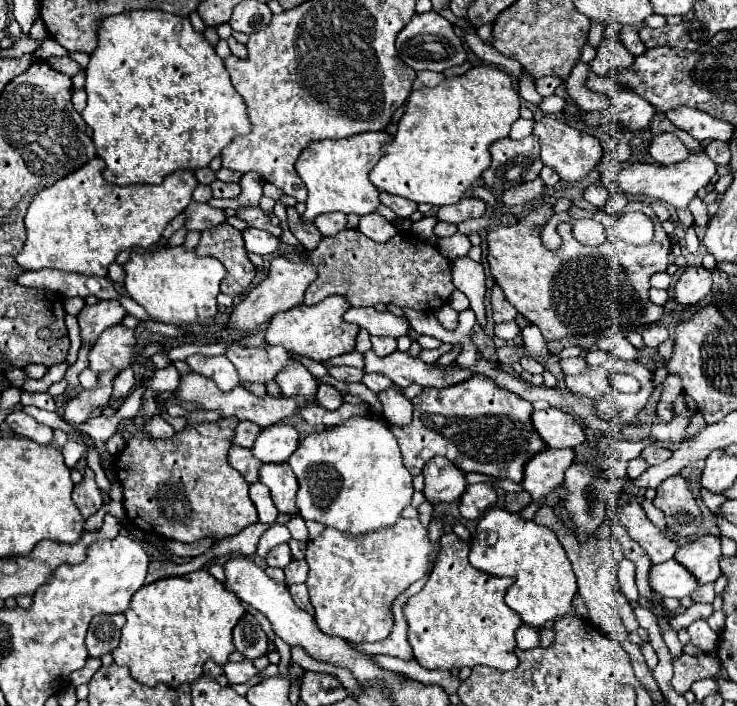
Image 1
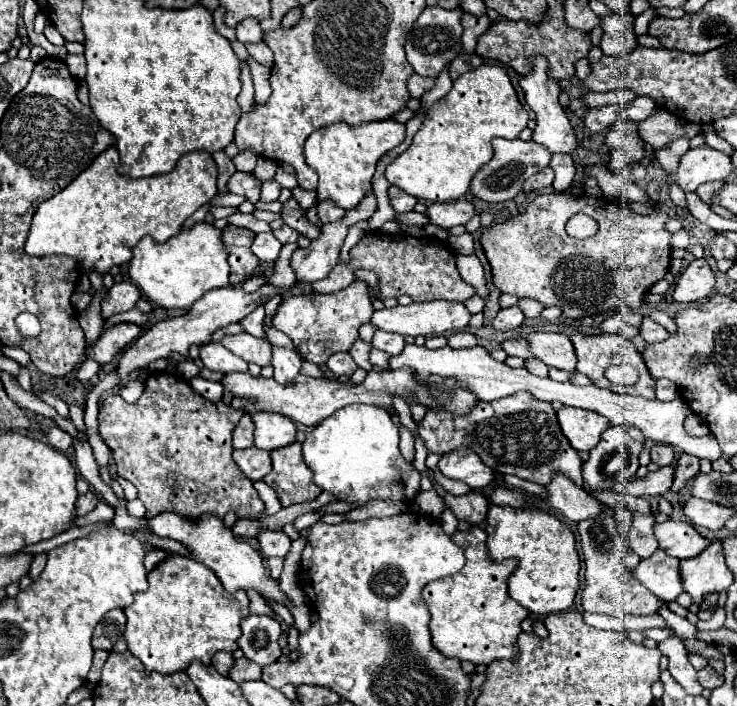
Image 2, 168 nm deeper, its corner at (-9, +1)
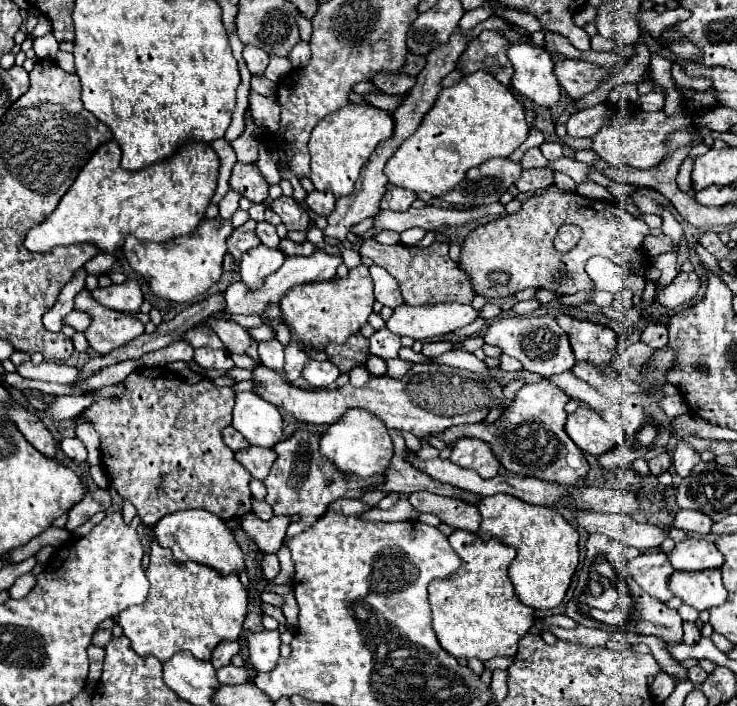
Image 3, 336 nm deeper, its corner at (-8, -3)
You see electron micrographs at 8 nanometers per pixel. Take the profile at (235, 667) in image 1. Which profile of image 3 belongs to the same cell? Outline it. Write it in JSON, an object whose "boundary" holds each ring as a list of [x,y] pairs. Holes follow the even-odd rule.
{"boundary":[[[226,665],[224,669],[218,671],[218,679],[222,685],[240,685],[240,683],[248,681],[248,669]]]}

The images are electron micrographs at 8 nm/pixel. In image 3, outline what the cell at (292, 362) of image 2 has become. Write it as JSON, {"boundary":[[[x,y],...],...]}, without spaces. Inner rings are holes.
{"boundary":[[[260,341],[258,353],[262,365],[266,365],[268,369],[274,369],[278,373],[284,369],[284,347],[278,341]]]}

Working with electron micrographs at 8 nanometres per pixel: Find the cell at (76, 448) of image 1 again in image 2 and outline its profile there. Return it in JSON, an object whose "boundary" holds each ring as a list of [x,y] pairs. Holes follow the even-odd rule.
{"boundary":[[[57,425],[49,429],[49,433],[47,433],[47,441],[49,441],[49,445],[55,447],[57,451],[67,451],[67,449],[73,447],[73,439],[71,439],[65,431],[61,431]]]}

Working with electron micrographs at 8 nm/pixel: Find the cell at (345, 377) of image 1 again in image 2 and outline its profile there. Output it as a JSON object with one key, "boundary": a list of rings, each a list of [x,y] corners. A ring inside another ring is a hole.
{"boundary":[[[335,353],[335,355],[331,355],[331,357],[327,359],[325,365],[327,365],[327,369],[329,369],[333,375],[337,375],[337,377],[341,377],[341,375],[351,377],[353,371],[357,369],[357,365],[355,365],[355,361],[351,359],[349,353]]]}

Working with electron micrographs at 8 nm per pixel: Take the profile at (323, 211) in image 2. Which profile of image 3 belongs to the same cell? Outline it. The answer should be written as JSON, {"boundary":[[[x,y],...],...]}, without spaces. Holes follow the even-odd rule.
{"boundary":[[[312,191],[312,193],[308,193],[308,197],[306,197],[306,205],[308,205],[316,215],[322,215],[322,217],[328,217],[328,215],[334,211],[334,203],[336,203],[336,199],[334,199],[332,193],[328,193],[328,191],[324,191],[324,193]]]}

